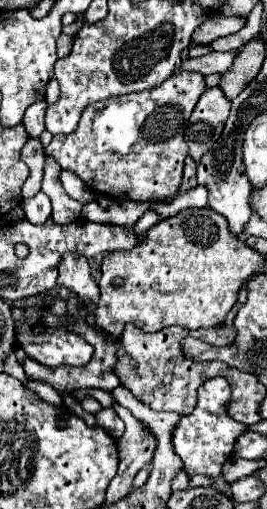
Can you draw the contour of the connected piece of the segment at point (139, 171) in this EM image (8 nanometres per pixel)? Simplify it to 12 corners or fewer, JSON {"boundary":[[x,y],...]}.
{"boundary":[[206,84],[88,104],[44,148],[96,194],[180,190],[186,122]]}

